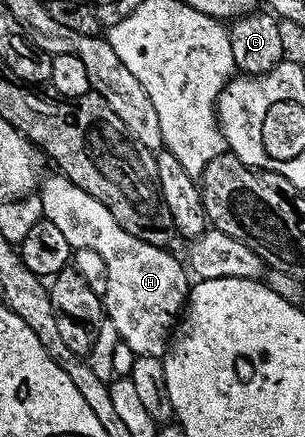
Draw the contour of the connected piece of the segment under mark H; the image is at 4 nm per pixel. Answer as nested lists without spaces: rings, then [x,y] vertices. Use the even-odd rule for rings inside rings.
[[[53,175],[41,182],[42,216],[45,220],[56,223],[64,239],[68,239],[71,250],[87,249],[96,251],[100,259],[104,259],[104,267],[108,267],[108,287],[104,294],[104,313],[116,325],[120,341],[127,343],[132,351],[140,357],[165,357],[170,338],[176,328],[176,322],[188,301],[188,269],[181,260],[178,261],[169,253],[169,248],[153,245],[136,235],[128,235],[116,219],[112,219],[112,211],[100,203],[100,199],[92,199],[80,187],[76,187],[66,177]]]

